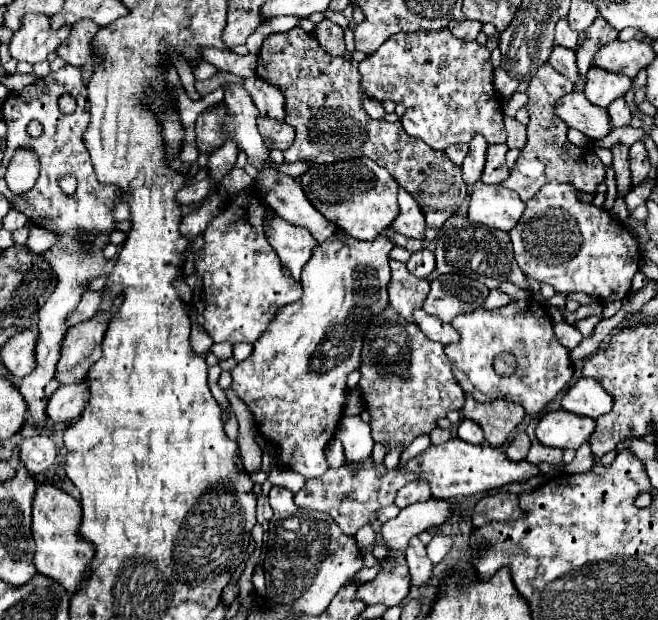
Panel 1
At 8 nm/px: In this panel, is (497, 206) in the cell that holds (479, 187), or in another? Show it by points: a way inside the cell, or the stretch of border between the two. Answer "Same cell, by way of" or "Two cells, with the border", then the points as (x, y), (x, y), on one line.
Same cell, by way of (489, 197)

